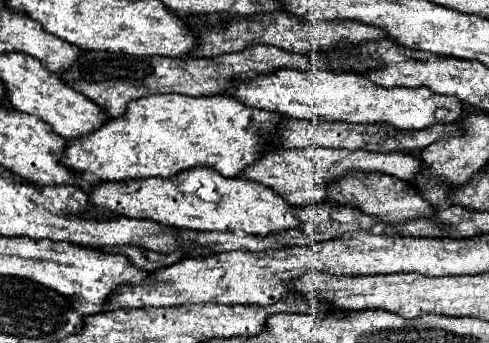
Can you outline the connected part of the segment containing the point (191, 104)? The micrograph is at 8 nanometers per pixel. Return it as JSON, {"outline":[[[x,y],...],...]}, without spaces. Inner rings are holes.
{"outline":[[[147,95],[131,101],[123,117],[107,121],[89,135],[69,139],[61,165],[79,173],[85,189],[95,181],[173,177],[199,165],[211,167],[223,177],[235,177],[261,157],[275,129],[279,129],[279,121],[281,115],[251,109],[227,95]]]}

